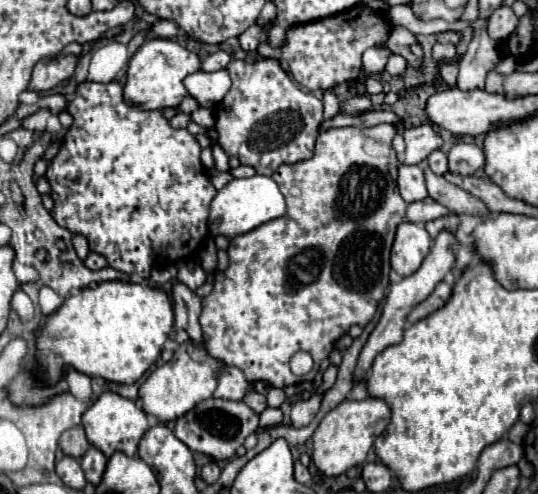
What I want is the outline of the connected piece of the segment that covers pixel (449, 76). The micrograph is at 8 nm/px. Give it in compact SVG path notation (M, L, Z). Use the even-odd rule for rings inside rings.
M453 60L453 62L445 62L439 66L439 74L441 74L441 80L453 88L455 86L455 78L457 78L457 68L459 68L459 62Z

